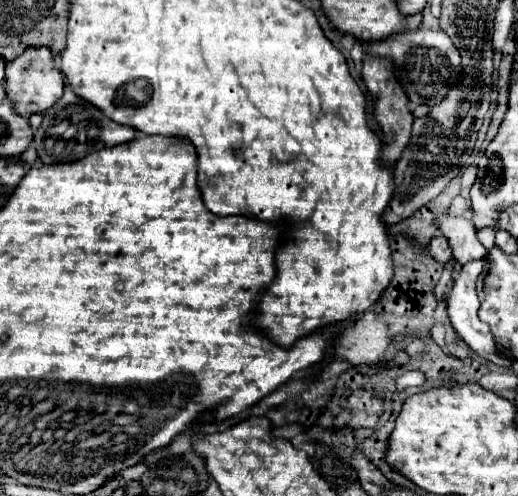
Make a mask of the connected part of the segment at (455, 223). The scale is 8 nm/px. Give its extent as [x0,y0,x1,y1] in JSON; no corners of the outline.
[434,214,486,264]

